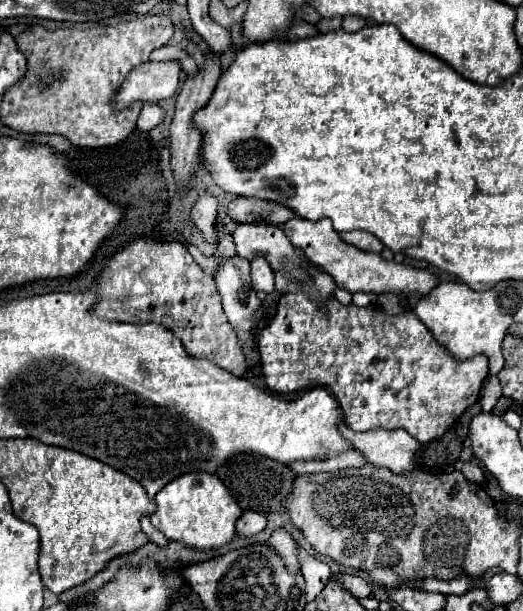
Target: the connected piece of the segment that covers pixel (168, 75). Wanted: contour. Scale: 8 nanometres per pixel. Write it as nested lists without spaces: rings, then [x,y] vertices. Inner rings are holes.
[[[176,60],[168,62],[146,62],[140,68],[134,68],[122,82],[116,94],[116,108],[124,108],[134,100],[158,102],[170,98],[180,82],[182,66]]]

